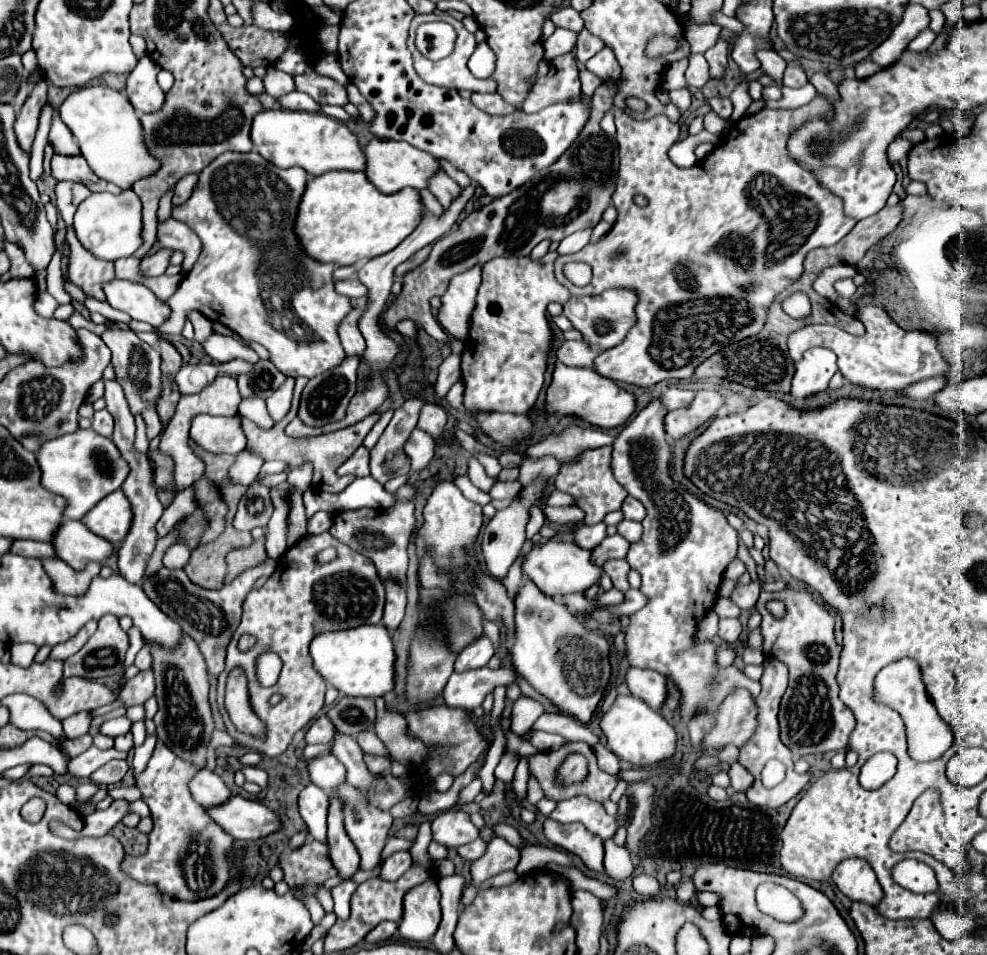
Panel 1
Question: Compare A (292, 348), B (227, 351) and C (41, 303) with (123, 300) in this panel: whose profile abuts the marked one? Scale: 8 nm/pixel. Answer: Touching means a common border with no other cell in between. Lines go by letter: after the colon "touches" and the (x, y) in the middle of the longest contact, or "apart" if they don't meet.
A: touches (168, 314)
B: apart
C: apart

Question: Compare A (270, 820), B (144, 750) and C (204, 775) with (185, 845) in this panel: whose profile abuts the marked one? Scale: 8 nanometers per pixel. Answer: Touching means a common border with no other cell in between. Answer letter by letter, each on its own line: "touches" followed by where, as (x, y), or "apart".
A: touches (217, 824)
B: touches (147, 760)
C: touches (190, 792)

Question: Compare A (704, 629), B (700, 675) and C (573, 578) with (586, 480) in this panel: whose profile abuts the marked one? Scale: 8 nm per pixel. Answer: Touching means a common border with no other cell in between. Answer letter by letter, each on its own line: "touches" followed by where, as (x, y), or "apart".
A: apart
B: touches (613, 475)
C: apart

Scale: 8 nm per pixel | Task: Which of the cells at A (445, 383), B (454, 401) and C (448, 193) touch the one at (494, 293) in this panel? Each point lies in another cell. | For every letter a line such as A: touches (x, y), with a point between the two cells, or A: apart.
A: touches (460, 367)
B: touches (462, 397)
C: apart

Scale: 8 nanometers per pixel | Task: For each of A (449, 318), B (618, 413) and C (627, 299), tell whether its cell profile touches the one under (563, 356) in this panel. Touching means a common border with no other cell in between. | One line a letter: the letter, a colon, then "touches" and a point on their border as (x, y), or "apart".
A: apart
B: touches (573, 366)
C: touches (589, 347)

